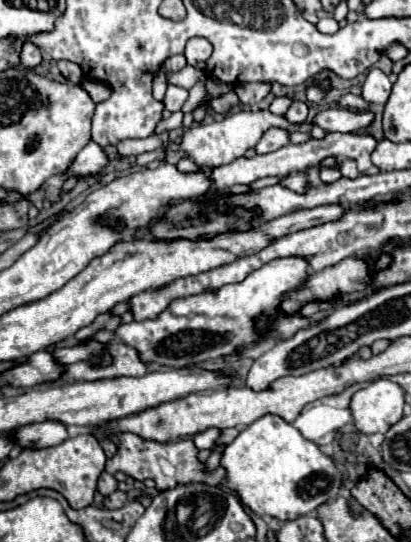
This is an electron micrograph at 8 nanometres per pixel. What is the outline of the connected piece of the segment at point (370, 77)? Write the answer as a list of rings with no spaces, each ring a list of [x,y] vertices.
[[[373,67],[367,73],[367,79],[361,89],[361,97],[371,105],[385,105],[391,89],[393,89],[393,83],[391,83],[389,75],[385,75],[381,69]]]

